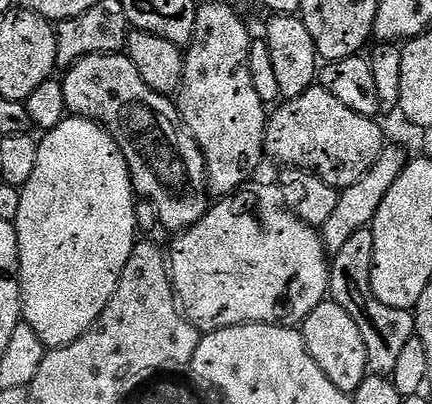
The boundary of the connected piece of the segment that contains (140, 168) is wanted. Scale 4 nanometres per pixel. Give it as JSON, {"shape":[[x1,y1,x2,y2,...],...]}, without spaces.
{"shape":[[127,54,86,57,63,72,62,82,69,112,76,117,96,120,116,138,116,144,126,157,137,196,140,199,150,200,154,209,158,209,160,227,163,230,179,233,187,227,193,227,208,212,210,206,208,178,200,146,194,141,194,137,181,126,179,106,169,96,158,93,150,89,150,85,146,85,138,69,134,69,134,65,128,60]]}

